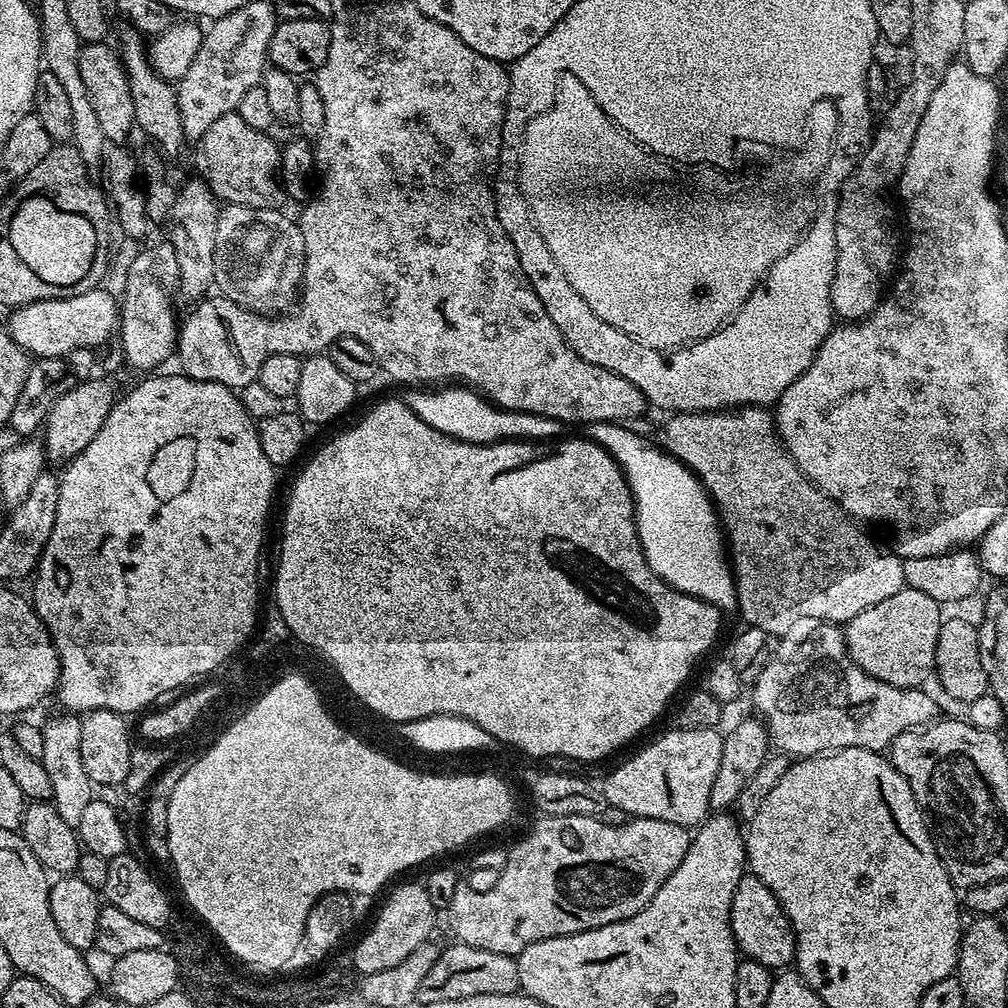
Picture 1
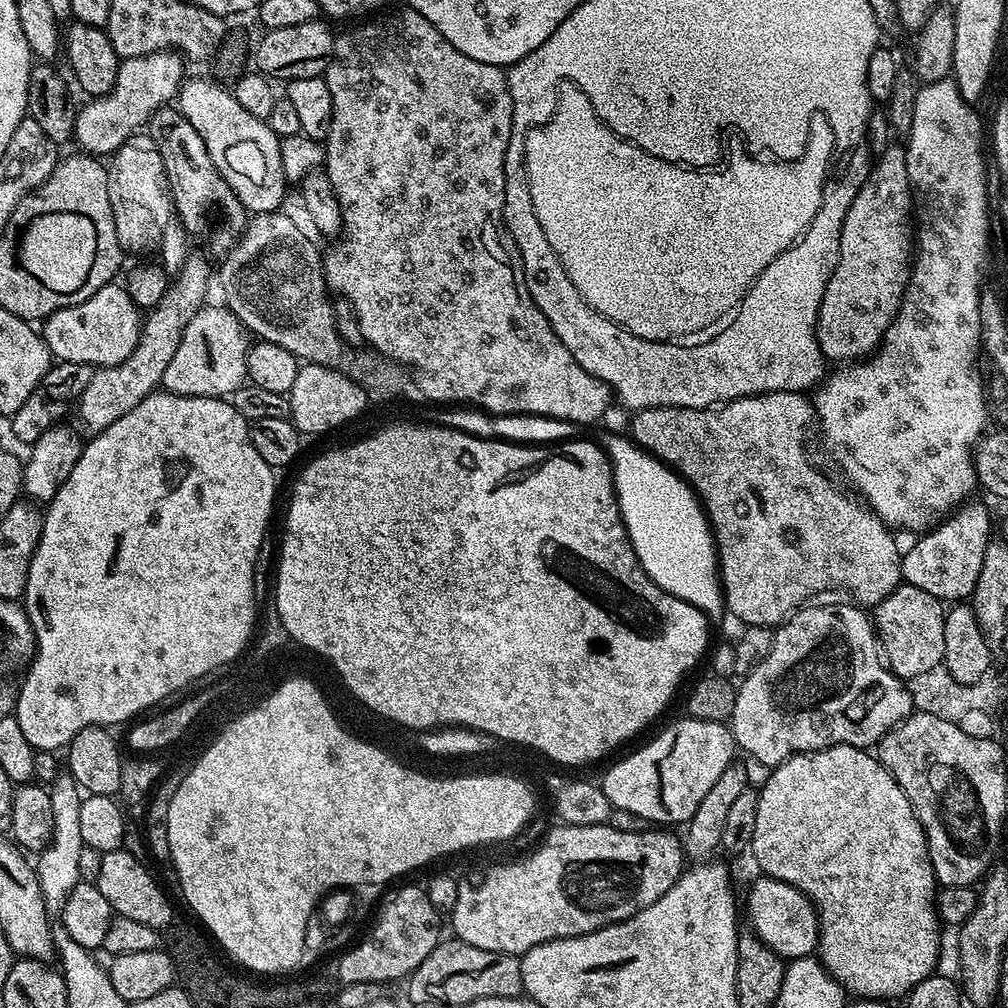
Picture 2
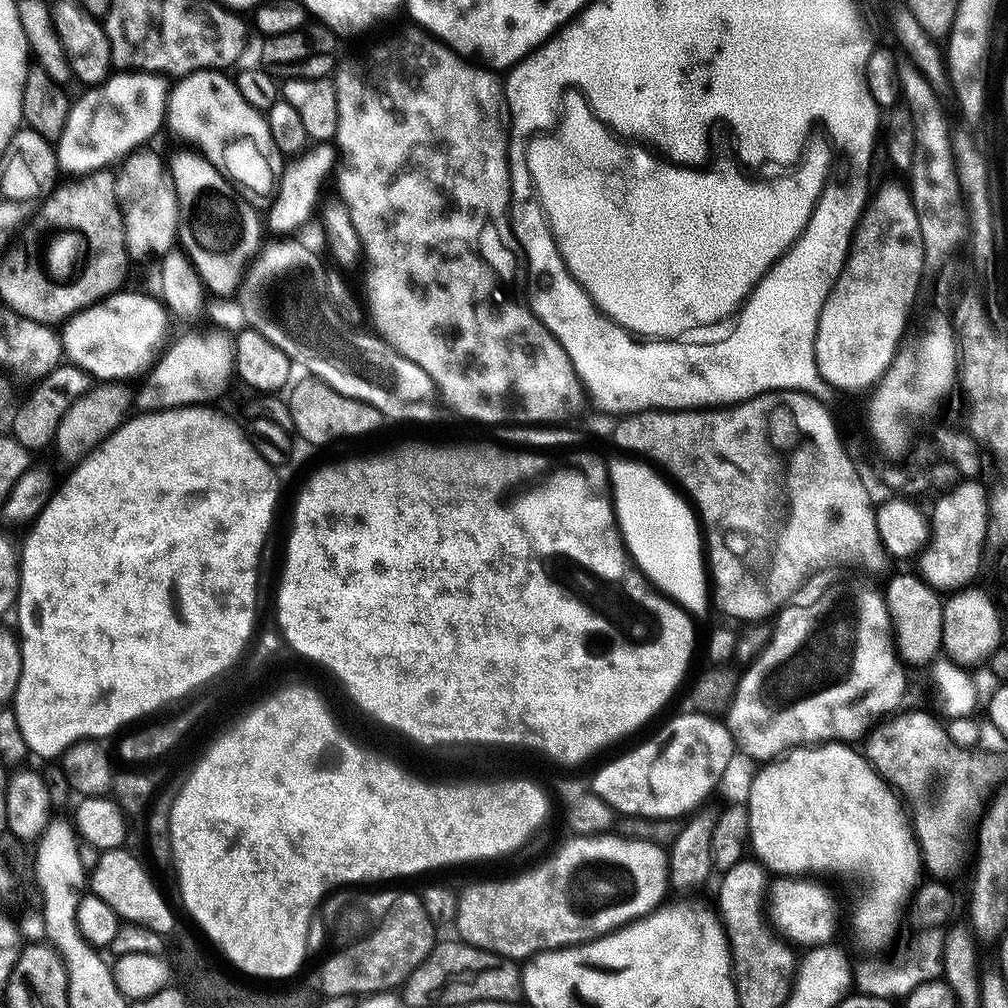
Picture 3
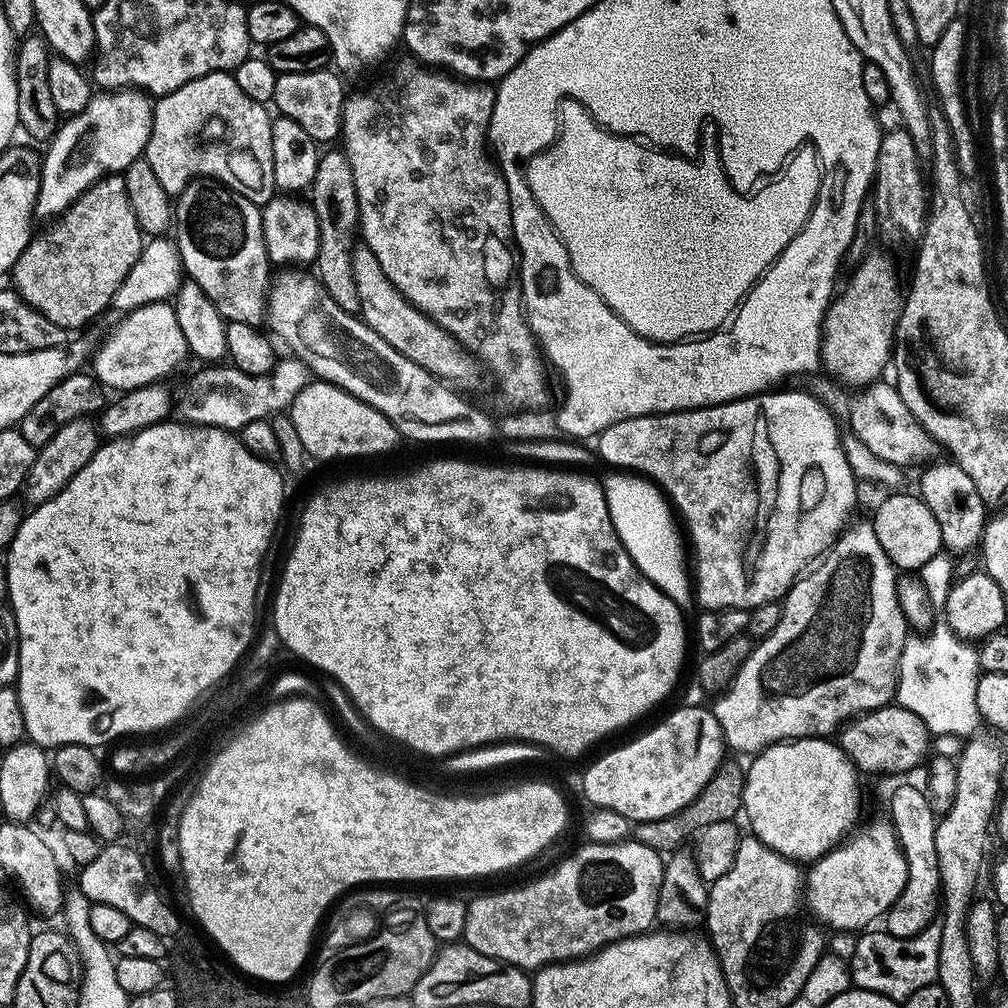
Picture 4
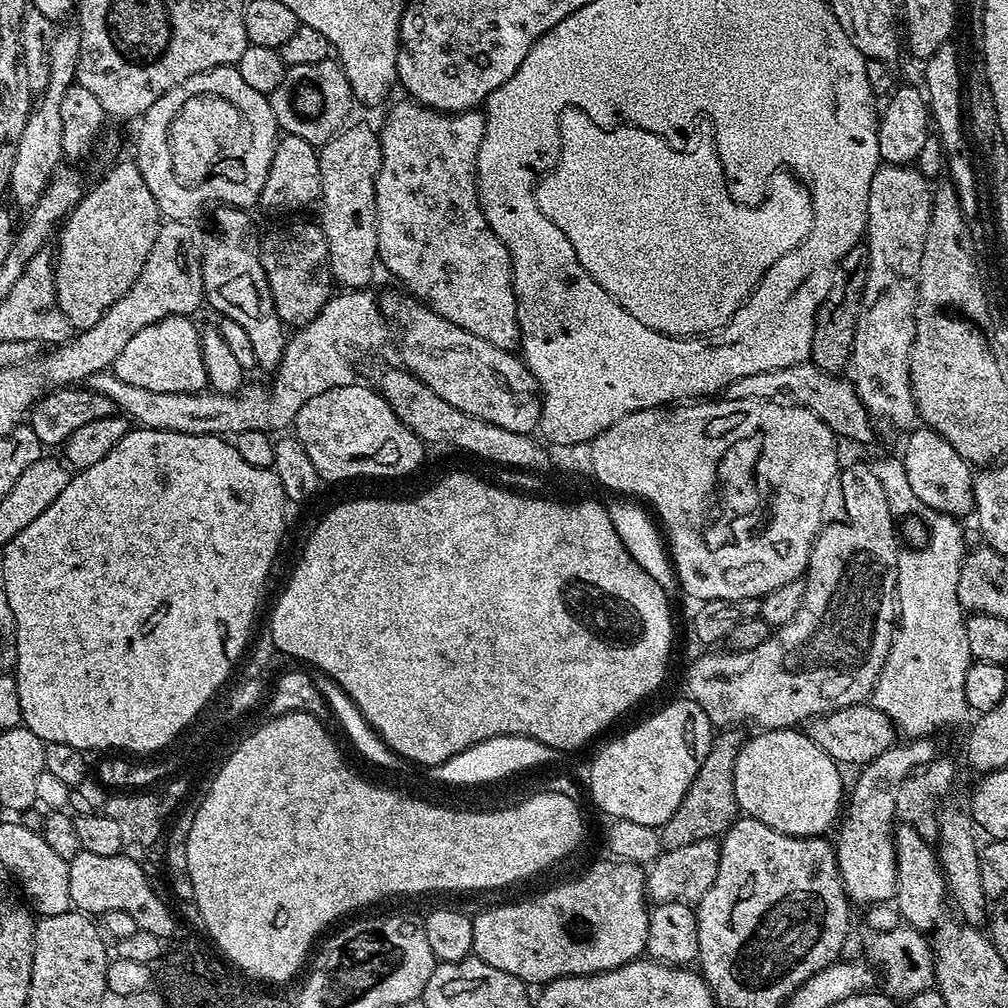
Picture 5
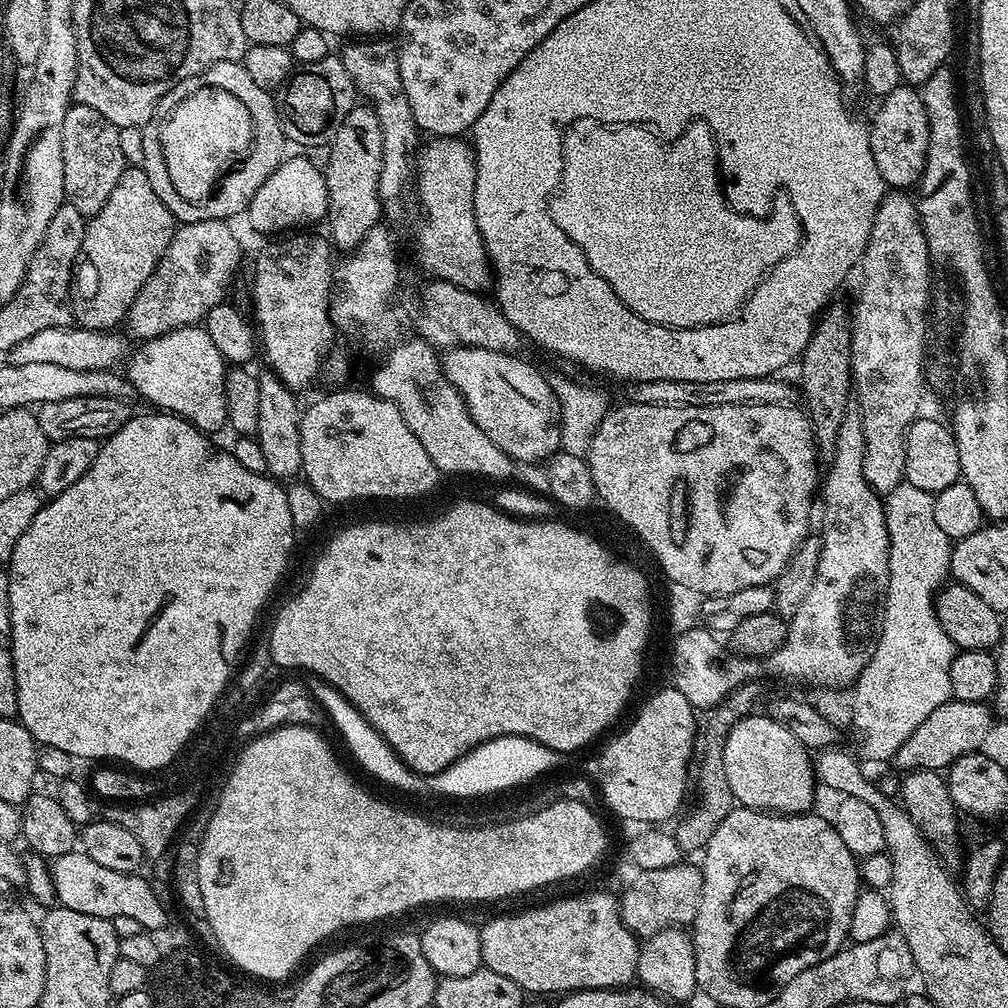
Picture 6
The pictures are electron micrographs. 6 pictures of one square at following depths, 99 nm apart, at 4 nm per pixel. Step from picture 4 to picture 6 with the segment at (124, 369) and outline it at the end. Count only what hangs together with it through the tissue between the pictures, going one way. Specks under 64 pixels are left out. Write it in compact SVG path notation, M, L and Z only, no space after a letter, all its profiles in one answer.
M204 327L170 330L158 338L143 341L137 348L140 349L137 352L135 349L127 361L129 364L128 372L126 371L126 379L132 384L132 391L137 397L140 395L142 399L149 400L153 409L170 412L174 416L183 416L205 434L213 434L212 432L228 424L227 392L224 389L226 362L222 354L218 354L218 346L210 342L210 334Z

